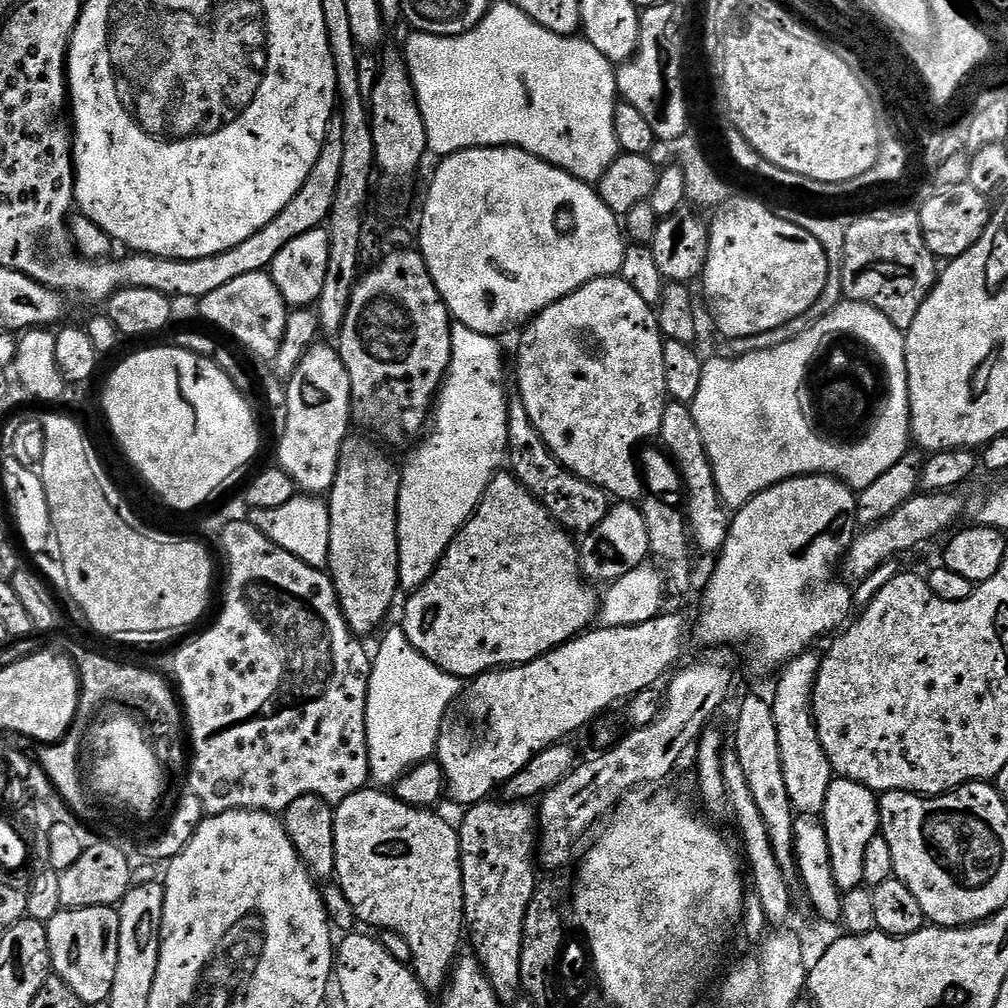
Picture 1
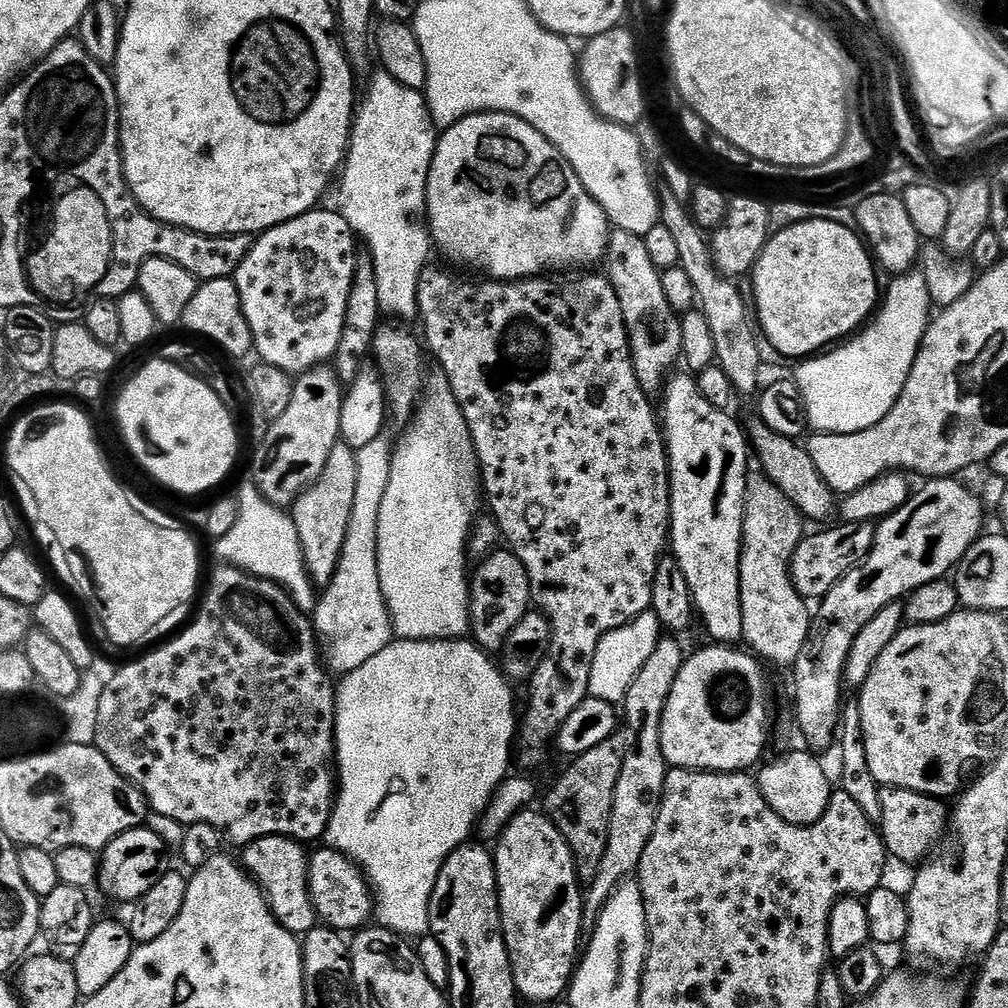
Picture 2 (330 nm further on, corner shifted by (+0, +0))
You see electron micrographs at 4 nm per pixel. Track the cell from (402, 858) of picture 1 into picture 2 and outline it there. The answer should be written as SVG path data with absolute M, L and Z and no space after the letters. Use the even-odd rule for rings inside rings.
M321 846L316 853L311 853L308 861L308 885L316 915L327 927L335 928L341 934L352 934L363 929L373 919L374 893L360 867L340 852Z

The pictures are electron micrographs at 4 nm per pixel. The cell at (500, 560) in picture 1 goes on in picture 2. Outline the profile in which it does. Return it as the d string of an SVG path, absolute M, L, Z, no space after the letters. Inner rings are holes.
M493 550L479 561L480 564L470 576L470 603L472 606L472 622L470 636L485 653L499 653L504 640L522 622L522 618L530 611L532 587L528 581L522 562L510 550Z

